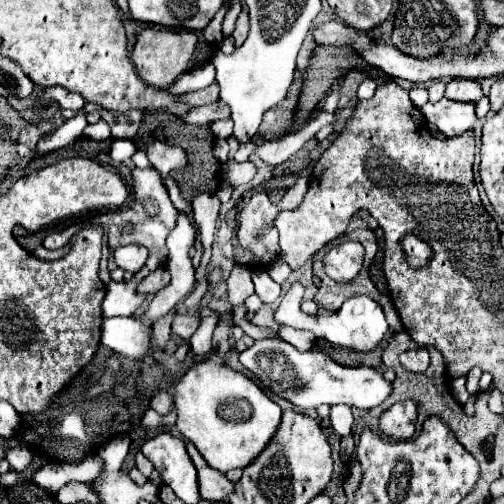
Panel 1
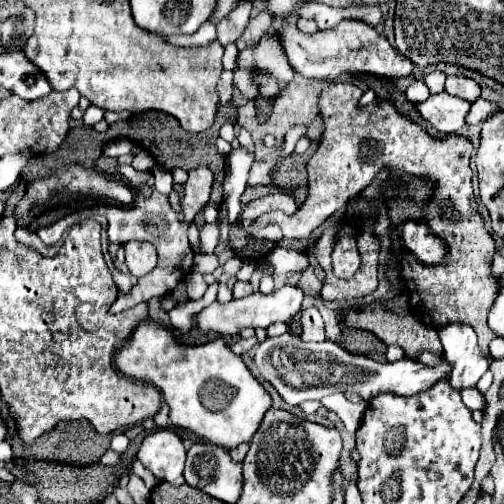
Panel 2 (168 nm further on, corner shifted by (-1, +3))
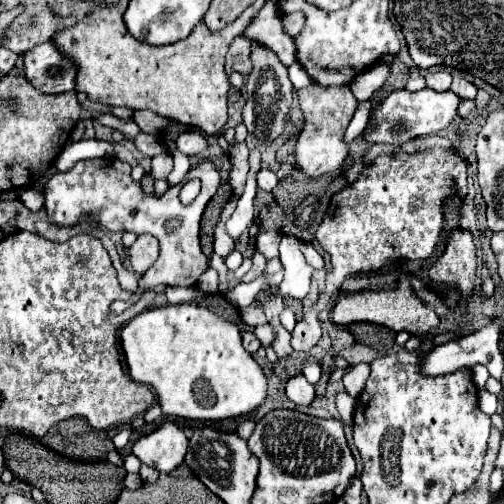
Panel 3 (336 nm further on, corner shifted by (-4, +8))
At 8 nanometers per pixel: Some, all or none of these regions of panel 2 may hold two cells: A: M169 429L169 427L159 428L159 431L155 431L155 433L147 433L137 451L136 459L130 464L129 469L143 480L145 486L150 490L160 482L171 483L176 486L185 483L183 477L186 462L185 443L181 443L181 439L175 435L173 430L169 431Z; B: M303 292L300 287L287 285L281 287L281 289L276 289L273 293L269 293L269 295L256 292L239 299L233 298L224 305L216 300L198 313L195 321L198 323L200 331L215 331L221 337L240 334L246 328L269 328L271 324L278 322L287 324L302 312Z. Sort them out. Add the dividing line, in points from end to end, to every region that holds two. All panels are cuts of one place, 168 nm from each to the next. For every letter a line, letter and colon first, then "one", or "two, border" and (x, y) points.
A: two, border (136, 459), (148, 470), (159, 482)
B: one

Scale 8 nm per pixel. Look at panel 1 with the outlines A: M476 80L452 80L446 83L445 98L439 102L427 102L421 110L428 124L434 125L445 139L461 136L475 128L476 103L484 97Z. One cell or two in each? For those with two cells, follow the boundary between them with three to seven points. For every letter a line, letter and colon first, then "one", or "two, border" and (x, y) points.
A: two, border (445, 97), (452, 100), (475, 103)

